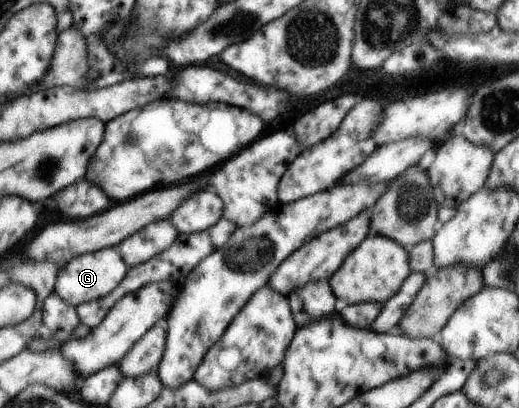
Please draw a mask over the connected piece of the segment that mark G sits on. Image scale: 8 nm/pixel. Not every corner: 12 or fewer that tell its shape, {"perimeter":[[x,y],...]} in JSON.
{"perimeter":[[117,246],[71,258],[52,293],[71,306],[98,301],[128,266]]}

